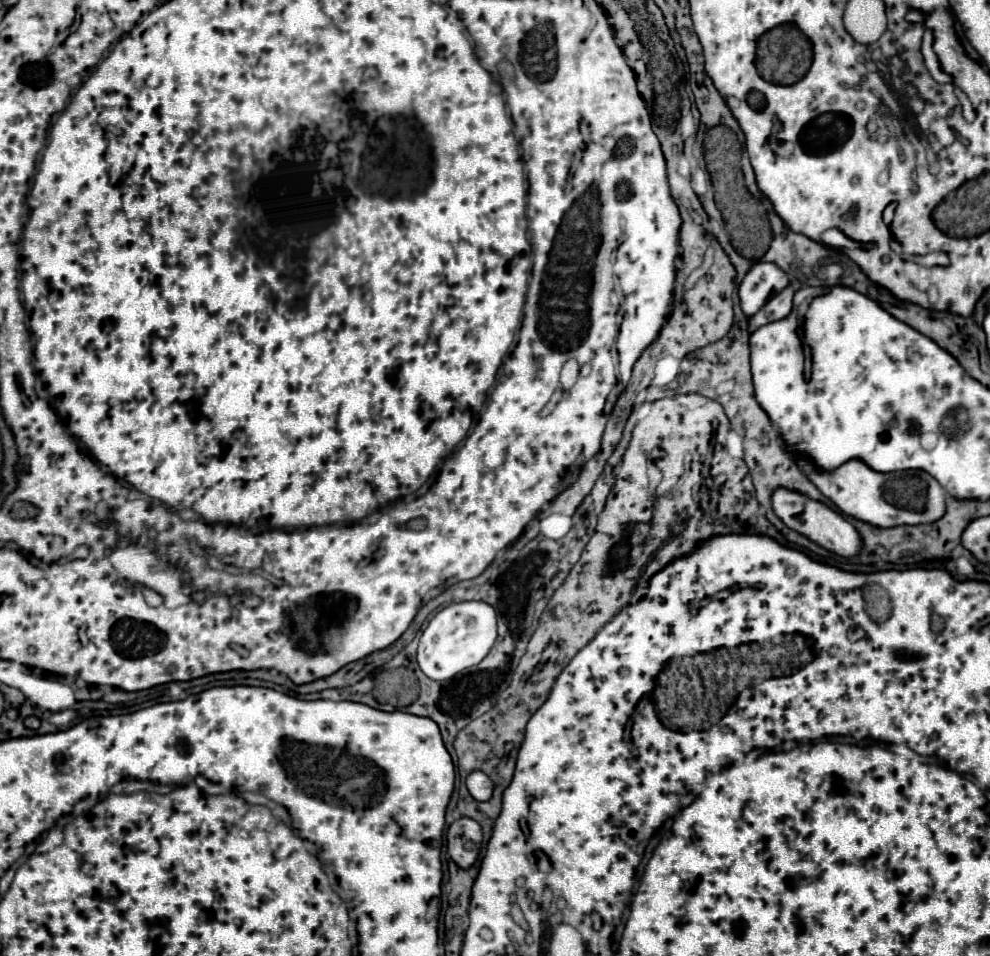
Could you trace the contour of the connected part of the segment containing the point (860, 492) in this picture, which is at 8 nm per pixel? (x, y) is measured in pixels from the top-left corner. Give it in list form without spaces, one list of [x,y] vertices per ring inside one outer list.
[[[797,458],[797,466],[827,498],[833,500],[833,504],[841,512],[879,528],[935,522],[943,516],[947,506],[947,492],[931,474],[923,470],[877,474],[875,470],[869,470],[865,462],[857,462],[857,458],[853,462],[841,464],[837,470],[829,470],[829,474],[821,474],[821,470],[817,470],[817,466],[809,462],[809,458]]]

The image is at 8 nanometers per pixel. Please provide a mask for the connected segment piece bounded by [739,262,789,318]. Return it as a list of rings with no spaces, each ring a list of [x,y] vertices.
[[[757,262],[747,272],[739,286],[739,298],[741,298],[741,310],[747,318],[751,318],[773,294],[781,292],[787,286],[787,278],[783,270],[779,270],[775,264],[769,262]]]

